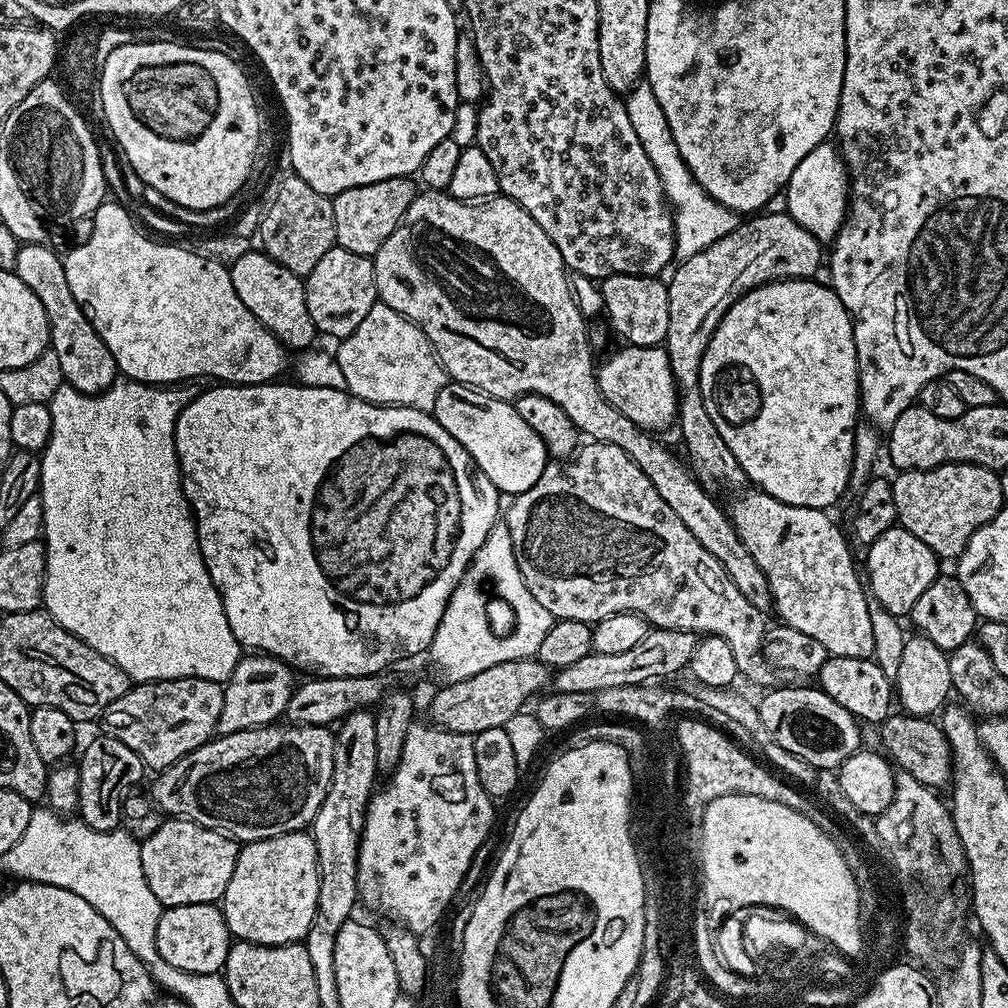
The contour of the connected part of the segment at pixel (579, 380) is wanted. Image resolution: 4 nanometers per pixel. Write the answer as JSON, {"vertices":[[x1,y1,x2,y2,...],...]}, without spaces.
{"vertices":[[444,190,421,191,414,198,414,202,410,202,410,210,406,210,406,214,400,225,394,230,394,234,390,234,390,238,386,238,386,242,382,242,382,246,376,251,372,269,376,275,378,300,385,303,386,306,390,306,391,310,396,310,398,314,404,315,406,319,416,324,424,332,432,344,441,366,445,368,455,383,466,384,469,388,476,388,479,392,485,392,487,396,509,402,515,401,516,397,525,396,525,394,542,394,542,398,550,398,550,402,558,402,558,406,562,406,562,410,566,410,570,422,574,422,576,431,587,437,589,441,618,446,618,450,626,450,626,454,630,454,630,458,640,467,642,474,646,474,646,478,650,478,650,483,653,484,654,490,658,490,660,497,665,500,666,506,670,506,670,510,674,510,674,514,678,514,678,519,685,524,686,530,690,530,690,534,694,534,694,538,698,538,702,550,710,550,710,554,714,554,714,558,718,558,718,562,722,562,726,574,730,574,730,578,738,590,745,595,746,600,755,609,765,614,773,609,774,601,769,582,766,581,766,574,762,574,762,570,758,566,758,562,754,562,750,550,746,550,746,546,742,546,742,540,738,538,738,534,734,530,729,513,725,509,724,512,720,509,719,502,705,491,705,485,693,475,693,469,687,463,684,465,674,453,658,441,660,439,653,433,639,428,630,418,626,418,626,415,615,409,601,394,597,380,597,369,594,367,594,363,592,364,592,344,588,341,588,328,584,325,586,317,580,312,572,294,572,287,569,284,569,269,564,267,564,259,562,254,558,254,558,246,554,246,554,242,550,242,550,238,546,238,546,230,542,230,542,226,538,226,538,222,534,222,534,218,530,218,530,214,526,214,526,210,522,210,522,206,518,206,518,202,509,200,503,194,493,196,491,200,469,202,449,196]]}

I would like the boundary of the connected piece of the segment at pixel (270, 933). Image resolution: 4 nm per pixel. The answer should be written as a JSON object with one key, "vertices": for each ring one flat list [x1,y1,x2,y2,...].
{"vertices":[[307,831,287,832,274,838,254,840,245,843,240,849,240,857,234,866,234,878,230,878,230,886,226,886,226,894,222,901,222,911,226,918,226,926,229,933,236,940,249,940,255,944,295,944,303,941,304,936,310,930,310,922,314,922,314,914,318,906,318,850,314,846,311,835]]}

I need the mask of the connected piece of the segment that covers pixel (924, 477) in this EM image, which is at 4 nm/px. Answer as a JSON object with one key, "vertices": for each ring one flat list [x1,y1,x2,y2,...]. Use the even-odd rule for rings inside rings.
{"vertices":[[943,464,930,470,900,470,892,480,894,510,899,527,926,542,941,561,955,561,966,550,974,530,986,526,1005,507,1000,477,977,464]]}

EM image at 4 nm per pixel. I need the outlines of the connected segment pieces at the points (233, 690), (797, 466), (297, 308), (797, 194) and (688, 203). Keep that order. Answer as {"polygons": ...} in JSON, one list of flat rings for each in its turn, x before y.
{"polygons":[[[267,654,241,655,234,674,223,685,222,714,218,714,216,732,219,735,234,734,247,728,262,728,281,719,292,697,294,687,293,669,282,660]],[[812,279,805,280,776,280,770,284,762,284,751,289,740,300,730,306,728,312,721,318,720,325,714,330,713,336,706,346,705,356,701,362,700,374,701,394,705,399,706,411,718,433,729,446,730,451,742,466,747,479,759,491,783,504,790,506,806,506,807,508,831,509,831,504,843,492,849,491,848,479,852,473,852,455,854,454,854,434,858,417,861,415,860,406,860,372,856,369,856,351,854,350,854,334,852,319,848,317,846,306,838,298,834,289,819,285]],[[253,250,242,254,238,262,230,266,234,290,238,290,238,298,270,330,280,343,289,349,308,350,318,339,318,333,314,326,314,318,310,318,310,310,306,310,306,294,304,293,304,280,295,276,286,266,274,262,263,250]],[[825,142,814,146,798,166,794,166,794,174,790,174,786,185,786,196,788,192,788,206,786,212,793,220,800,223,821,242,835,241,836,235,840,233,840,227,844,225,844,218,848,214,848,201,850,199,850,181,848,179,848,168,844,164,844,158,840,155,840,149,835,143]],[[647,82,637,84,627,93,626,103,630,114,630,126,634,126,634,134,638,134,638,142,642,142,646,158,650,158,654,170,658,170,658,178,664,187,664,196,674,209,675,259,681,262,693,258,694,254,706,250,712,243,718,242,736,228,737,213,717,202,690,174,682,154,678,154,678,146,672,140,672,131,666,122,666,114,662,114,662,106,658,106,658,98,654,98,654,90]]]}

